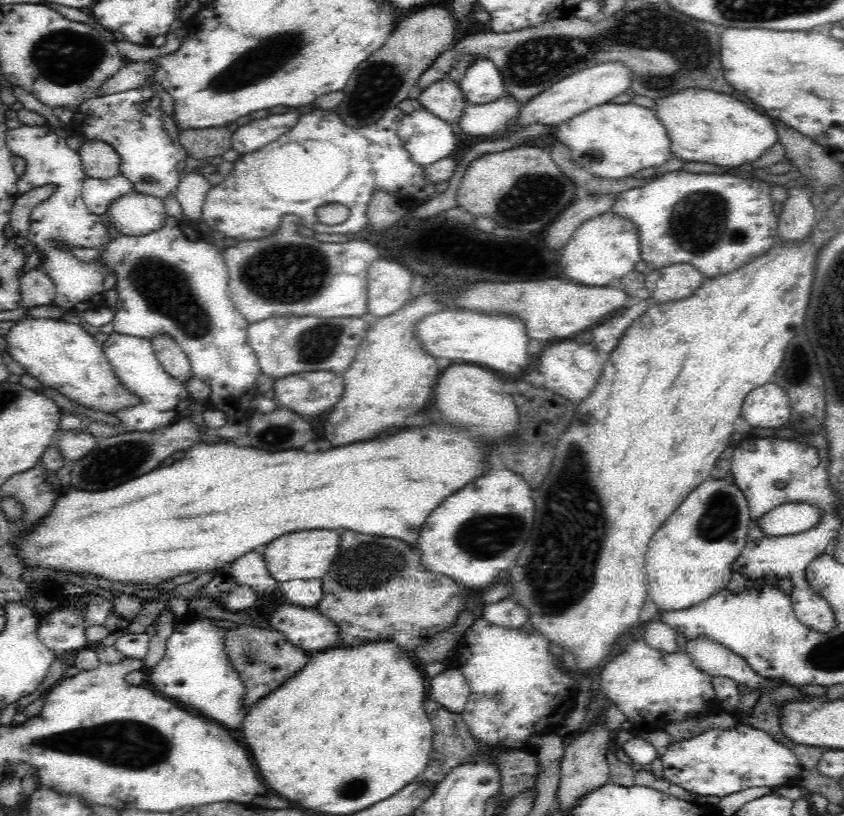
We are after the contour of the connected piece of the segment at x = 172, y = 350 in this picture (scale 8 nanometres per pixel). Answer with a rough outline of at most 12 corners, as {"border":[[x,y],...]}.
{"border":[[160,334],[151,342],[166,373],[182,384],[194,378],[176,340]]}

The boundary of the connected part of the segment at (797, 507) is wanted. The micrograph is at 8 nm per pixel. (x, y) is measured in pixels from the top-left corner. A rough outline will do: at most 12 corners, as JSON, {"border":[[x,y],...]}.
{"border":[[786,502],[763,514],[766,536],[800,534],[816,527],[821,512]]}

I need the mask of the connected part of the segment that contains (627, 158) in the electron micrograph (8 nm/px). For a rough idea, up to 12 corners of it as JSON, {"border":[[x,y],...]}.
{"border":[[598,105],[558,125],[592,174],[618,180],[672,158],[648,108]]}

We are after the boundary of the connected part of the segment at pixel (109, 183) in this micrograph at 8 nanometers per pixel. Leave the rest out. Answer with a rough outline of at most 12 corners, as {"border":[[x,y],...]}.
{"border":[[118,172],[106,180],[86,177],[81,186],[85,205],[101,215],[133,190]]}

